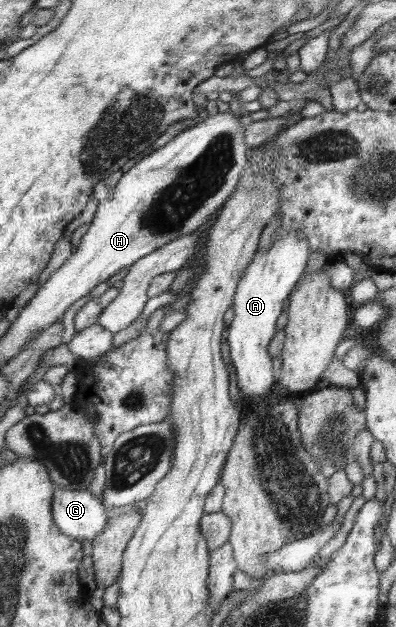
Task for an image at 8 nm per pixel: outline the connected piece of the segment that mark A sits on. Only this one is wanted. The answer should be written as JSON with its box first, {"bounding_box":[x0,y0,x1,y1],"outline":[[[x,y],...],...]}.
{"bounding_box":[227,233,310,399],"outline":[[[288,233],[281,239],[275,239],[269,250],[259,251],[239,280],[227,344],[231,347],[231,361],[237,371],[241,399],[244,396],[245,399],[261,397],[276,383],[273,377],[276,371],[273,371],[273,361],[270,353],[267,353],[267,347],[270,347],[277,331],[277,317],[284,312],[289,293],[294,291],[299,278],[303,276],[310,254],[310,244],[304,233]]]}

